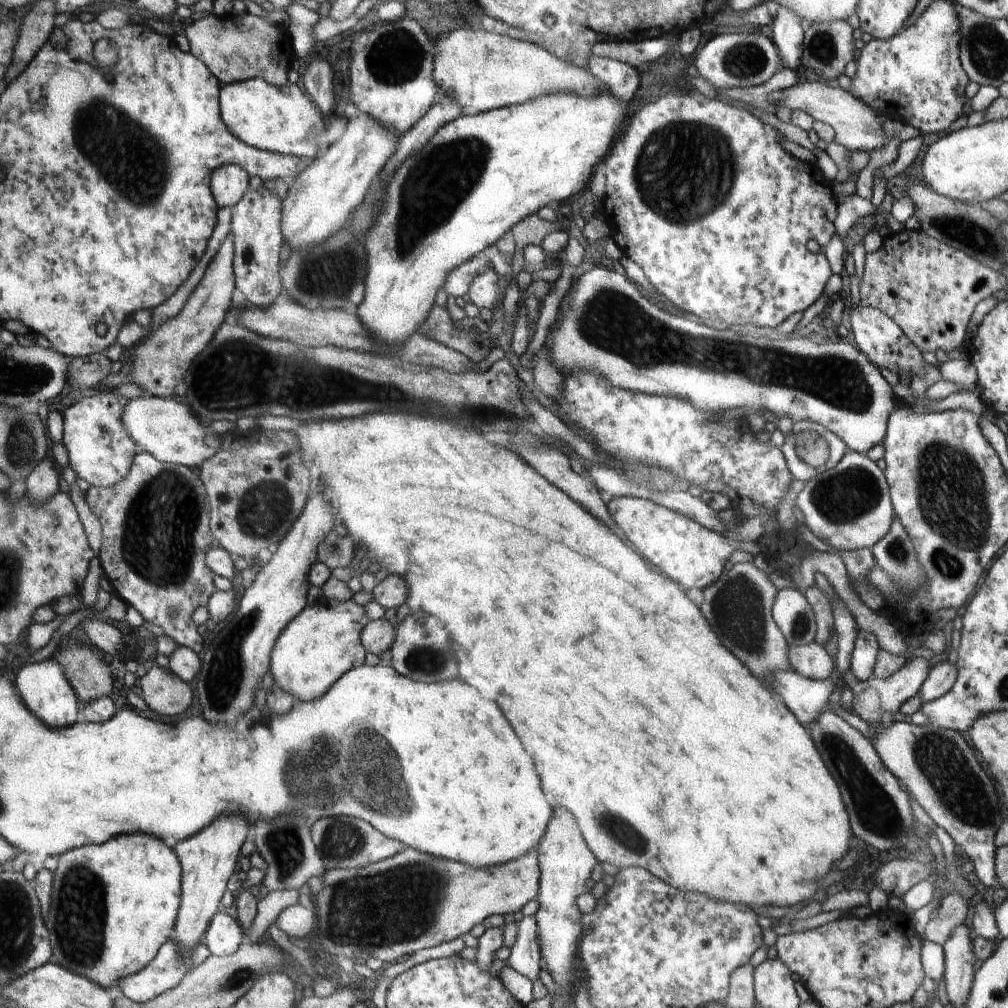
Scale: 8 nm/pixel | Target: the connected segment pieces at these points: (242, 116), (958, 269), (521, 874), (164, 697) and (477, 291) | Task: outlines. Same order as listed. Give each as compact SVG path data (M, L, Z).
M262 78L233 82L222 87L221 105L223 106L224 122L231 127L232 134L258 150L288 154L300 159L311 160L316 154L311 149L317 135L326 128L326 121L322 112L318 110L311 98L306 96L296 83L288 82L284 86L276 87Z
M904 228L896 234L886 235L880 248L866 255L864 275L859 283L860 302L862 306L873 306L887 314L920 352L935 353L942 349L948 353L962 346L976 304L1006 288L1006 279L1004 274L984 266L964 251L938 242L921 230Z
M403 848L394 857L368 866L326 871L320 882L320 892L313 897L318 942L324 952L340 958L364 960L366 954L368 958L374 956L382 962L394 962L406 954L462 937L492 915L523 911L528 902L537 900L539 884L539 854L536 855L536 850L504 865L472 868L468 864L422 854L414 848Z
M154 666L140 679L143 698L164 716L182 716L194 704L194 690L171 668Z
M495 270L480 272L468 289L465 300L473 302L478 308L488 308L492 310L502 304L504 294L498 284L498 275Z

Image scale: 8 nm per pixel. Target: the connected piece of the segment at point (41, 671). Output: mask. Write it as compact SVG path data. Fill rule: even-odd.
M49 660L34 664L28 663L21 667L14 681L26 706L40 720L44 720L44 724L48 724L50 728L68 728L78 722L78 714L83 704L66 674L66 668L60 662Z

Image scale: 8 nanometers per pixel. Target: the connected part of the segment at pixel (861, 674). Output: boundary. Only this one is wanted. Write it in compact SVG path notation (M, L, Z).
M860 629L849 658L849 670L852 671L857 680L868 680L870 676L873 676L872 672L874 672L880 649L876 636L869 630Z

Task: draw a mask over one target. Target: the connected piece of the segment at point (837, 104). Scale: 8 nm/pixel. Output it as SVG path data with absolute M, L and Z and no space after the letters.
M802 82L787 89L782 89L778 94L778 104L789 110L802 110L808 112L816 121L824 122L832 126L835 132L835 141L848 148L852 152L872 152L888 144L889 139L882 134L882 123L885 117L878 113L872 106L862 102L860 98L842 89L837 83Z

